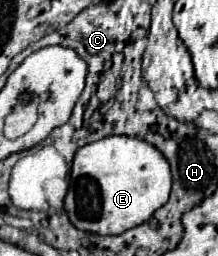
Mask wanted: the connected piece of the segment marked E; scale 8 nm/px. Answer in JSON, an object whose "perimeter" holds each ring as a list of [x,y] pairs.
{"perimeter":[[[106,136],[76,150],[64,210],[78,230],[122,234],[168,202],[172,174],[162,152],[136,136]]]}

